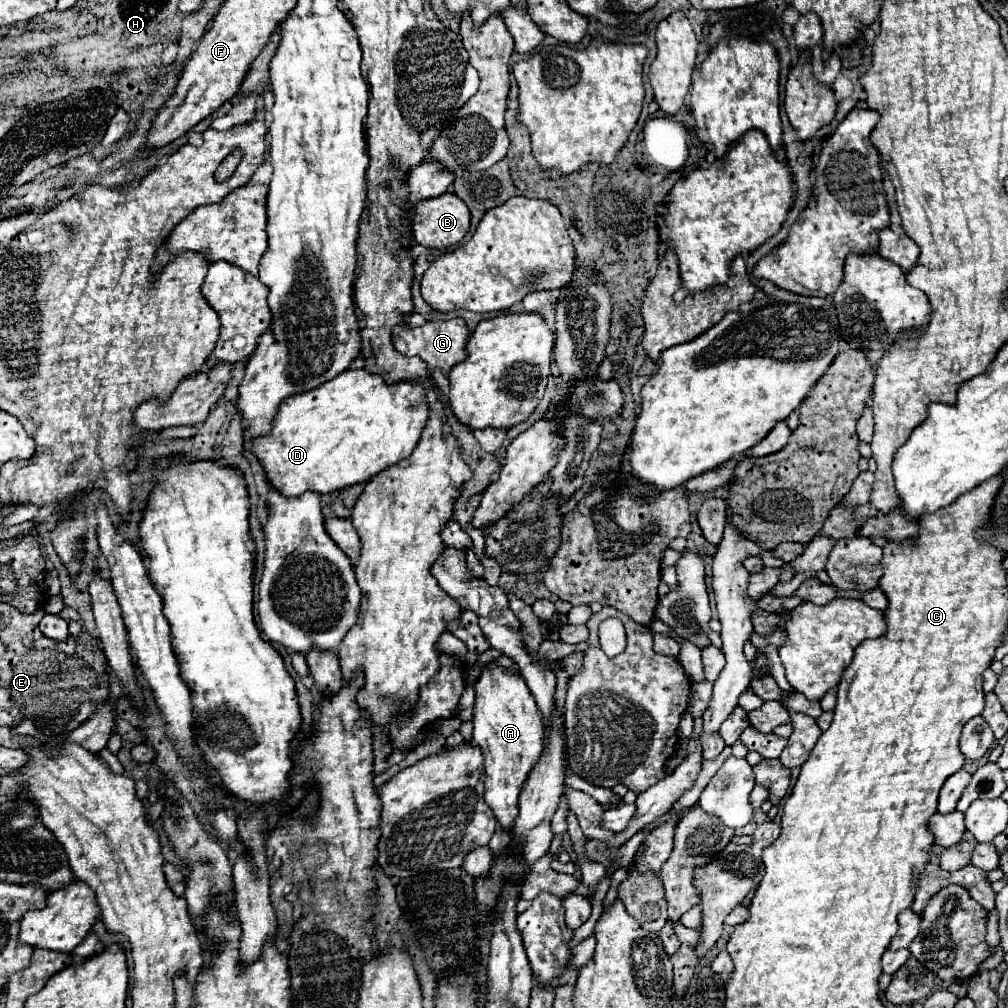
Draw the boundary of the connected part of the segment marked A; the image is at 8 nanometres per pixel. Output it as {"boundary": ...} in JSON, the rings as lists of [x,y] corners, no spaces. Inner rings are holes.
{"boundary":[[[490,664],[482,670],[474,690],[476,704],[472,718],[472,744],[476,744],[484,756],[484,798],[494,812],[496,822],[504,832],[508,832],[518,814],[518,794],[544,750],[544,726],[540,722],[532,692],[522,676]]]}

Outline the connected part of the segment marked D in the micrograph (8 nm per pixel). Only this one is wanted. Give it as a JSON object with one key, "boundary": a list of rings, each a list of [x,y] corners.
{"boundary":[[[350,368],[314,390],[286,398],[278,408],[270,434],[254,440],[252,452],[264,466],[270,484],[280,494],[300,496],[306,490],[328,494],[358,482],[368,482],[380,470],[386,470],[386,466],[408,458],[422,434],[428,414],[426,390],[420,382],[400,380],[396,384],[384,384],[380,374]]]}

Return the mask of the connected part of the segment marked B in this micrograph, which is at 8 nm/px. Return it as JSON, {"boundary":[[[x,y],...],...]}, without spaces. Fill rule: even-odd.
{"boundary":[[[456,194],[420,202],[414,218],[414,240],[426,248],[450,248],[470,230],[468,206]]]}

